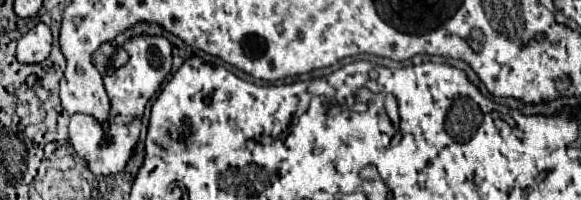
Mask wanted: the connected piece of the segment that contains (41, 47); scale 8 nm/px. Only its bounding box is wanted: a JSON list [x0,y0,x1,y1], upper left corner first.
[16,23,52,63]

